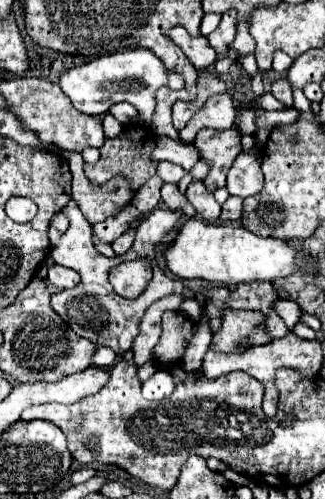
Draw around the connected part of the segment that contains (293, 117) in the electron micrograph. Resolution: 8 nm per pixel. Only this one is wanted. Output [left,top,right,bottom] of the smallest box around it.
[257,108,299,142]

